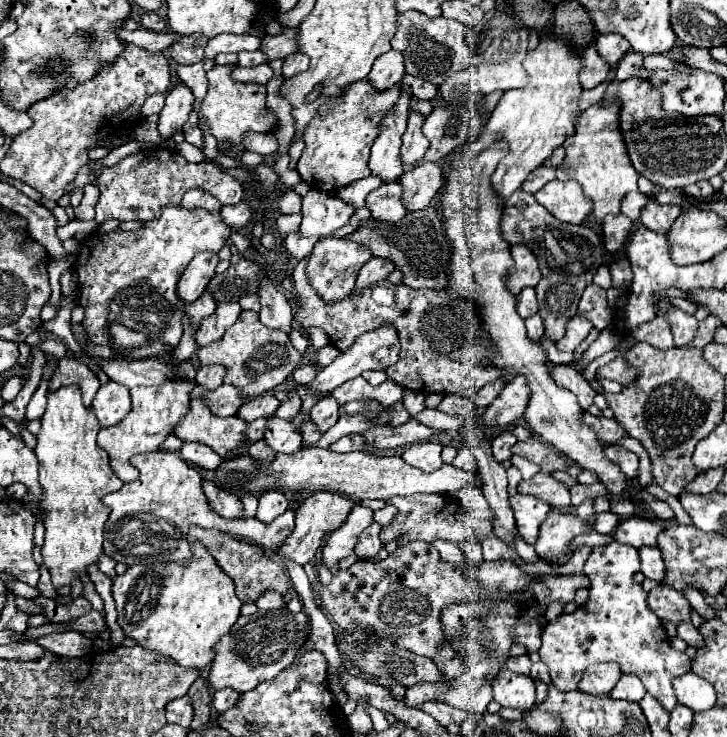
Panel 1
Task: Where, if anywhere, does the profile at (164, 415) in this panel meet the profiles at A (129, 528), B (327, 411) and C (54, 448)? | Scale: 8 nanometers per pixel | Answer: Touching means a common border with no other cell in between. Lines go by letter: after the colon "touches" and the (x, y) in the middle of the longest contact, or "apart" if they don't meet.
A: touches (136, 467)
B: apart
C: touches (108, 457)

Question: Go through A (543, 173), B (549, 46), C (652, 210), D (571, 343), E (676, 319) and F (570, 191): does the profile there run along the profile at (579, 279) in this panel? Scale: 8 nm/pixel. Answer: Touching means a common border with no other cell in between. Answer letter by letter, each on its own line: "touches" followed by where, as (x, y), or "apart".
A: touches (527, 191)
B: touches (512, 193)
C: apart
D: touches (565, 329)
E: apart
F: touches (552, 214)

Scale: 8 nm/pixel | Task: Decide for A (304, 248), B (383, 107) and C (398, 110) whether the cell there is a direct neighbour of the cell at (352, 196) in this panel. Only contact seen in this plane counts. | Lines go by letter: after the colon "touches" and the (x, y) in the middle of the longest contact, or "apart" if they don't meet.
A: apart
B: touches (354, 181)
C: touches (378, 176)

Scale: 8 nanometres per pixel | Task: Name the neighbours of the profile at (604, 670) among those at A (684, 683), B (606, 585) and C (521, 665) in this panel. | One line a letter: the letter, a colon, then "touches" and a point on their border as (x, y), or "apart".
A: apart
B: touches (599, 662)
C: apart

